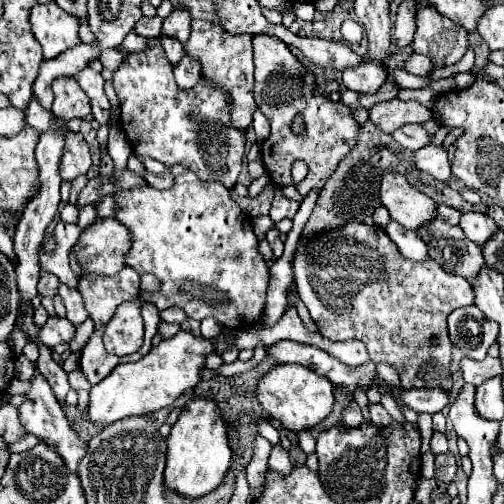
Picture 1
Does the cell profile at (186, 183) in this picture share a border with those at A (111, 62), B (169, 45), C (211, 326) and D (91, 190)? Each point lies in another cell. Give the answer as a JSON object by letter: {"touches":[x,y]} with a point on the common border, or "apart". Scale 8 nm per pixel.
{"A":"apart","B":"apart","C":{"touches":[214,320]},"D":"apart"}

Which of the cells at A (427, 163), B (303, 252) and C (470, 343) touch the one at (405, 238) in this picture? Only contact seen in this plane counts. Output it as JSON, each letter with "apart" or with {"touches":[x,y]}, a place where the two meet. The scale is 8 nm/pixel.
{"A":"apart","B":{"touches":[400,251]},"C":"apart"}

